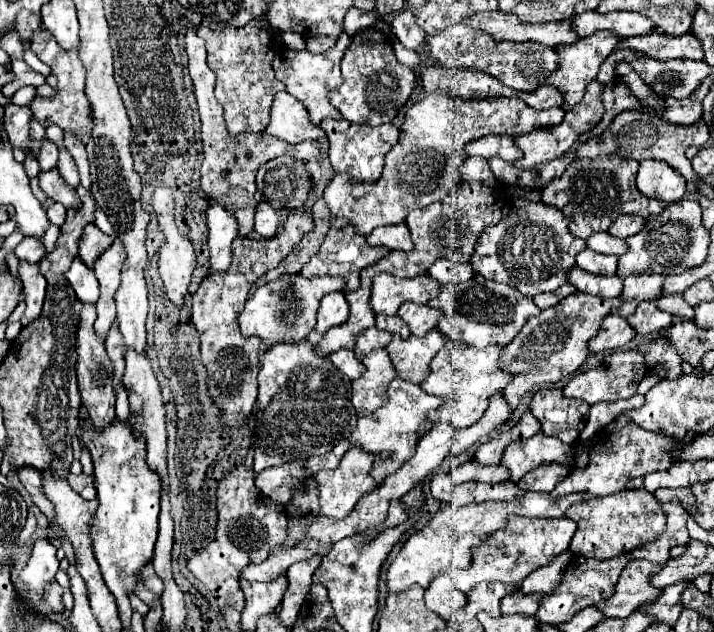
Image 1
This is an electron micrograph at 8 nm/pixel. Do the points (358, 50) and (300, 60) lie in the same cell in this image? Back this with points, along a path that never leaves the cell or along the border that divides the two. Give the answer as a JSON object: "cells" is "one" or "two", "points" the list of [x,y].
{"cells":"two","points":[[342,118],[341,112],[331,105],[328,94],[343,84],[344,79],[342,78],[340,64],[347,47],[351,44],[352,37]]}

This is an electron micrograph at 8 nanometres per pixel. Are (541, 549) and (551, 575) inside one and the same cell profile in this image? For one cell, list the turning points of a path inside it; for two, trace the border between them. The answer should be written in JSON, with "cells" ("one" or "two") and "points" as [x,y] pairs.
{"cells":"two","points":[[520,586],[529,573],[538,570],[539,567],[547,566],[547,563],[552,561],[553,557],[569,550]]}

